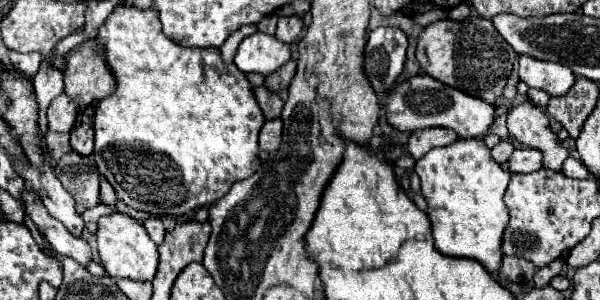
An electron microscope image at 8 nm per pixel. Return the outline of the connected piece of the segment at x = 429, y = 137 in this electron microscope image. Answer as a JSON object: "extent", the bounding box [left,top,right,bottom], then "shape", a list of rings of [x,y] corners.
{"extent":[406,127,458,159],"shape":[[[436,127],[436,129],[422,129],[416,133],[410,133],[410,139],[406,143],[408,153],[414,159],[424,157],[430,149],[434,147],[444,147],[450,145],[458,139],[456,133],[452,133],[452,129],[444,129],[444,127]]]}

